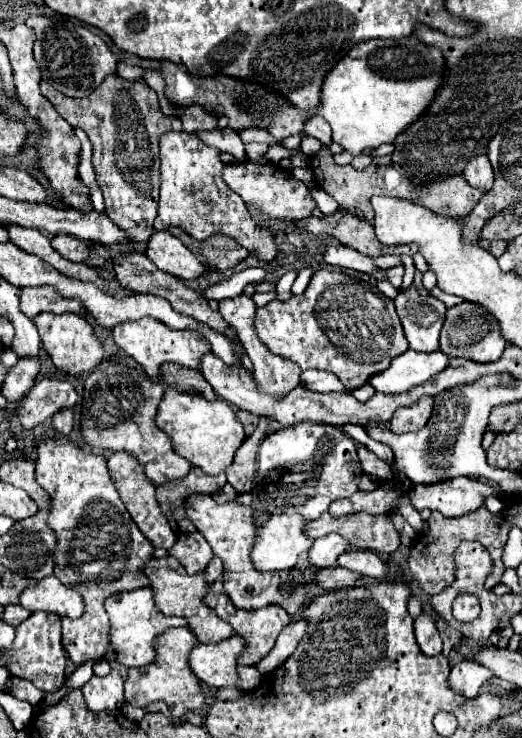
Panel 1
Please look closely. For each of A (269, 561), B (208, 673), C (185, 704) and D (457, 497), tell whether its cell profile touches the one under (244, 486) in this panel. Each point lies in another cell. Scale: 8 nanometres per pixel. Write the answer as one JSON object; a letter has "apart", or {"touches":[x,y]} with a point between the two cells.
{"A":"apart","B":"apart","C":"apart","D":"apart"}

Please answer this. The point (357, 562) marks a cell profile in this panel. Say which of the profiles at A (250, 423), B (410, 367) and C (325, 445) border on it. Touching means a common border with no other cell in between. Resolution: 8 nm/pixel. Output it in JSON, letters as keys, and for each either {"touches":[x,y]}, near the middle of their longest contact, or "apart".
{"A":"apart","B":"apart","C":"apart"}

